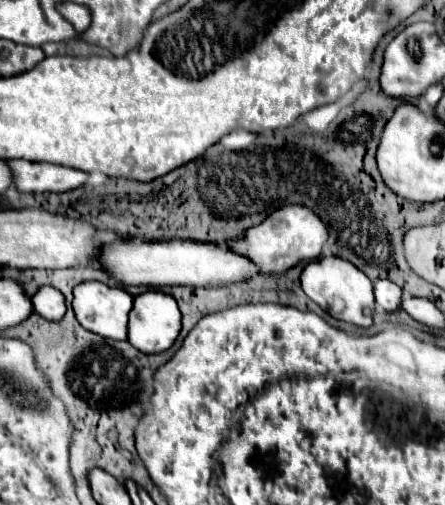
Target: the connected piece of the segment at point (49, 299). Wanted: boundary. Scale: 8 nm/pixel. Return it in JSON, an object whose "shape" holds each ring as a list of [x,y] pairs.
{"shape":[[[51,285],[41,287],[41,289],[31,297],[31,301],[33,301],[35,311],[37,311],[41,317],[49,319],[49,321],[61,321],[63,315],[65,315],[65,311],[67,311],[67,309],[65,309],[65,297],[63,297],[55,287],[51,287]]]}

